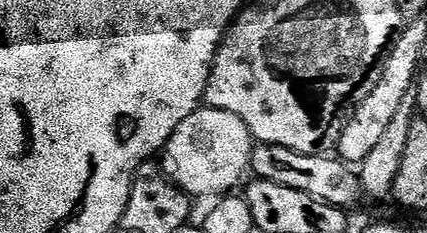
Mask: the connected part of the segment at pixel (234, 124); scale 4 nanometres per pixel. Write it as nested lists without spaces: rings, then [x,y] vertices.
[[[206,106],[194,110],[192,116],[188,116],[188,120],[184,120],[184,124],[176,128],[176,132],[172,132],[166,149],[160,155],[160,170],[175,186],[189,194],[191,199],[212,198],[211,200],[214,200],[219,196],[229,195],[235,189],[233,186],[242,177],[247,177],[250,169],[250,153],[253,152],[255,145],[255,139],[250,137],[248,124],[244,124],[240,116],[232,116],[232,112],[220,112],[216,108]]]

